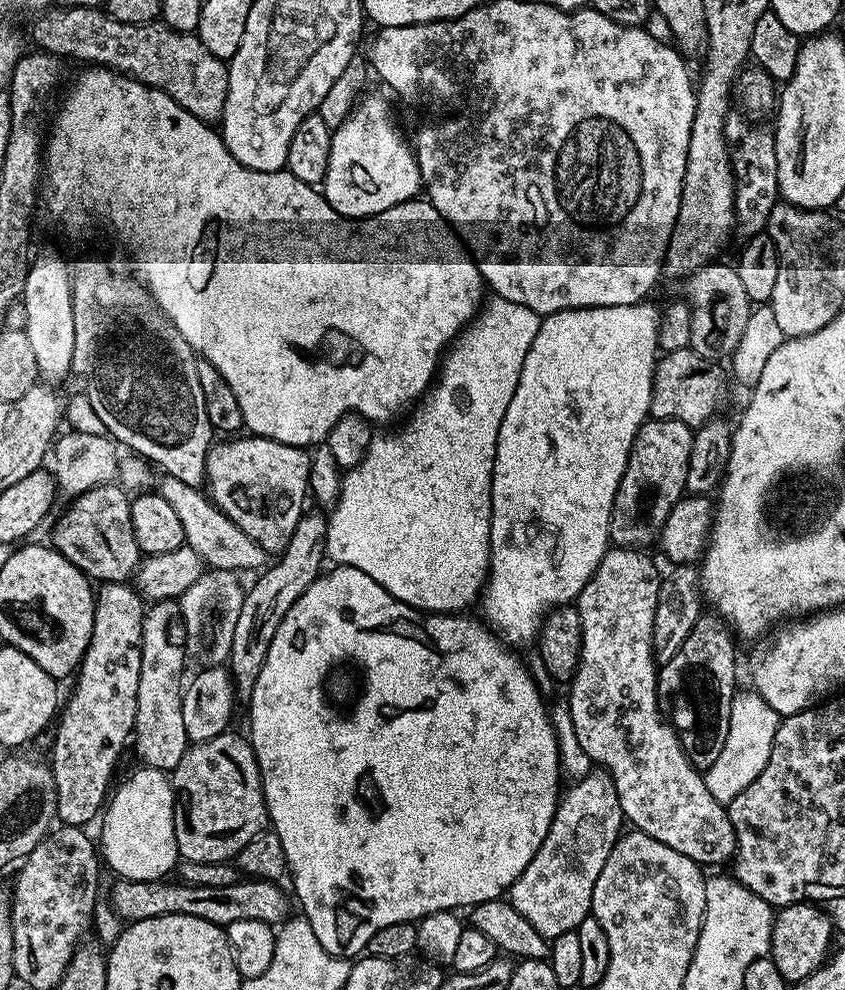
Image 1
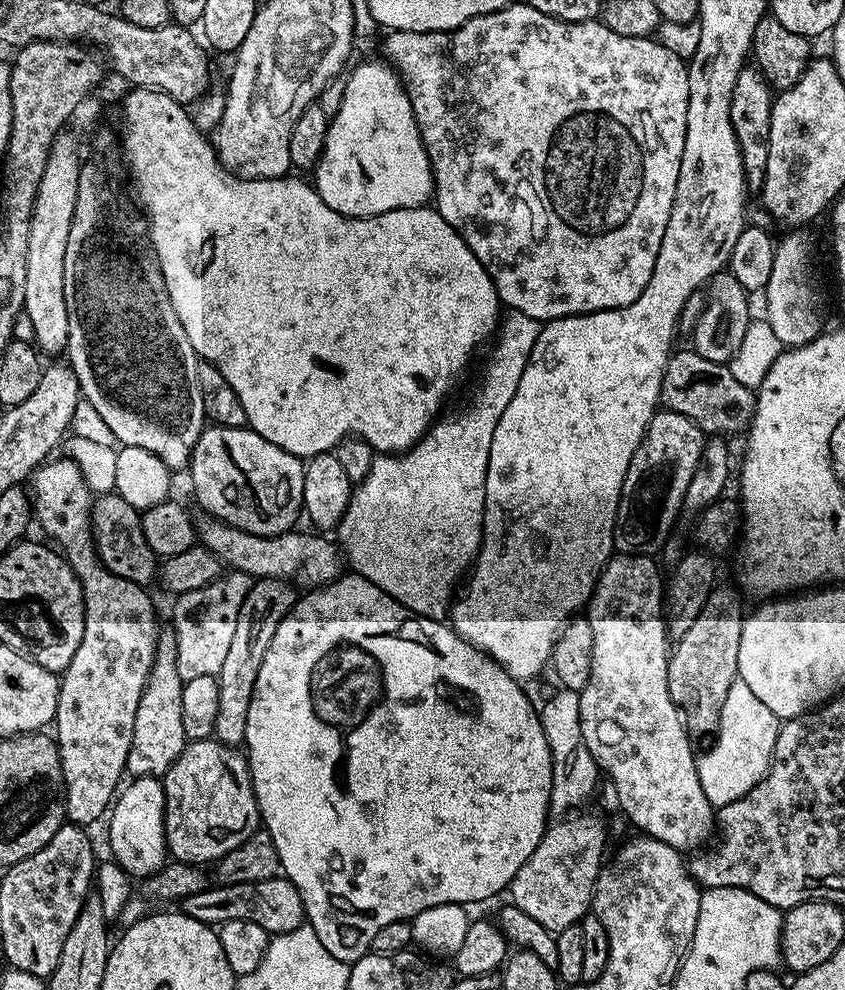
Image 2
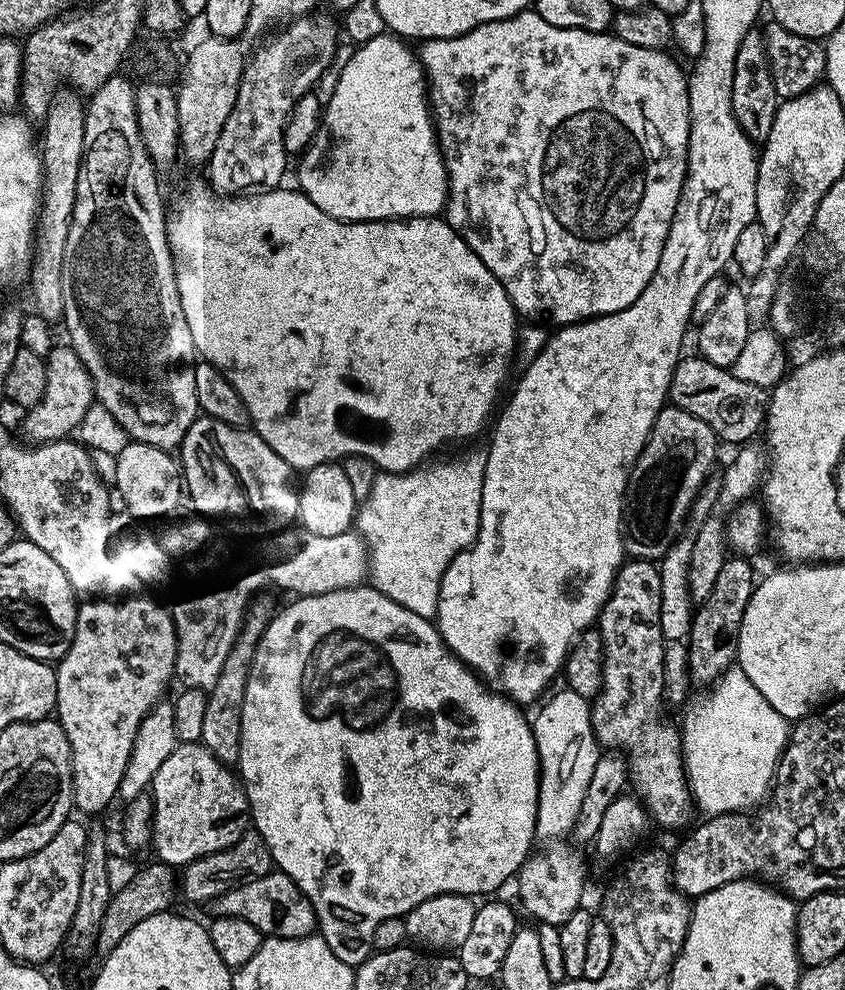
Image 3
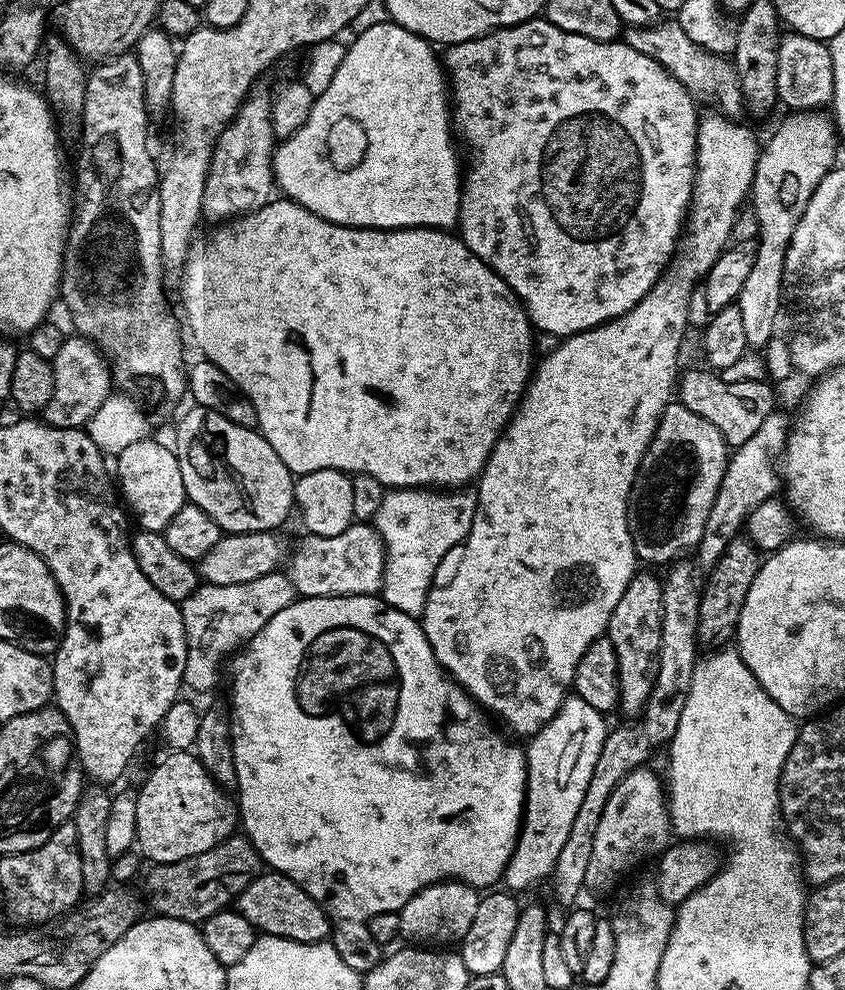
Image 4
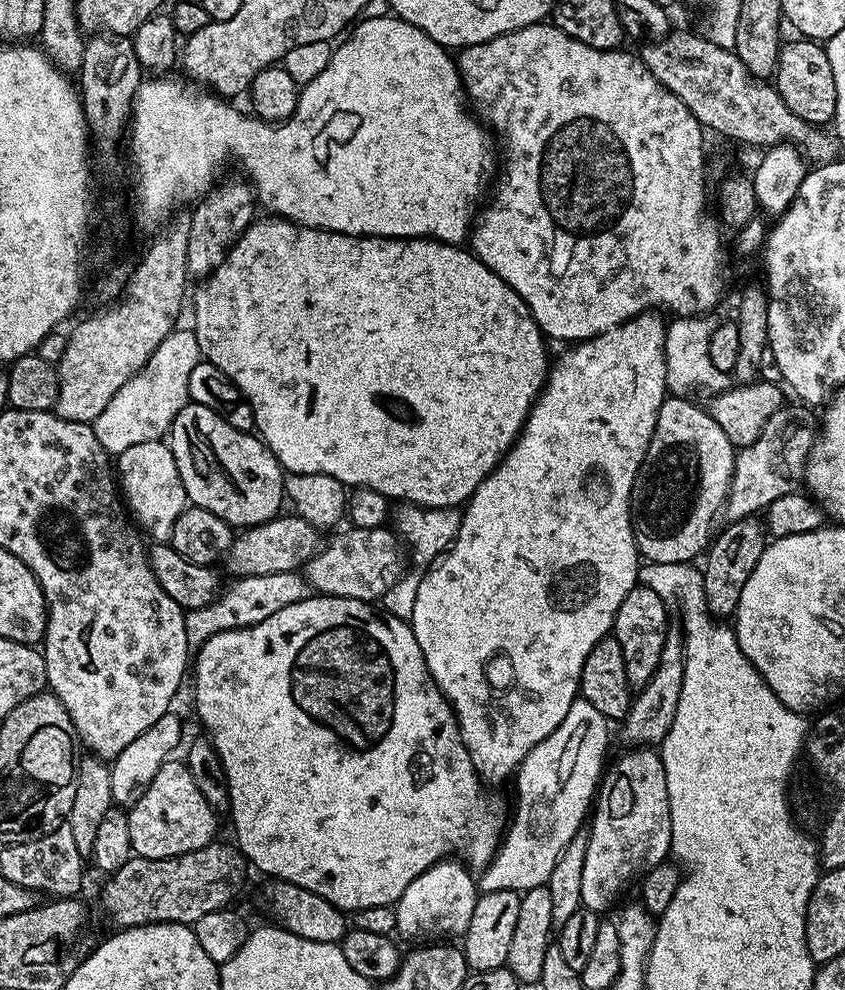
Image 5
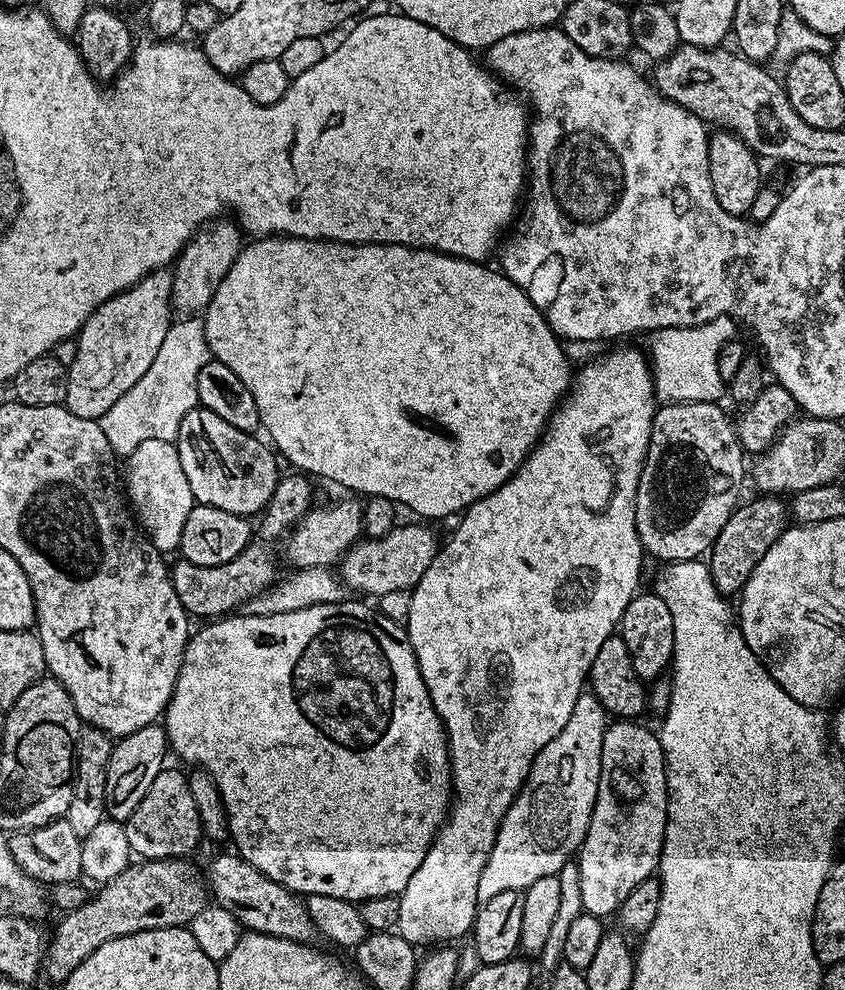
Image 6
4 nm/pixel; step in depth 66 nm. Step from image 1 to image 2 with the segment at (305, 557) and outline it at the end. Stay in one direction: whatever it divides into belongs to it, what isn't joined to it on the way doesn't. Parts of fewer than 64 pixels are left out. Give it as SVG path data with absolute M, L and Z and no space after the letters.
M257 579L238 612L234 634L229 636L230 647L226 659L222 661L220 675L215 677L218 710L214 717L212 736L228 747L239 749L246 738L246 714L250 714L254 682L258 682L262 658L266 658L266 650L270 650L274 630L278 630L278 626L288 617L289 610L298 599L298 592L290 585L288 580Z

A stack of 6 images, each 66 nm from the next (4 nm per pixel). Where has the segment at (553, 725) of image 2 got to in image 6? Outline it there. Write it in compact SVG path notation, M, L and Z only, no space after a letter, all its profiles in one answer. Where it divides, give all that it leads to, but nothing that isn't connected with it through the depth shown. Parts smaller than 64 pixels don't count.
M581 694L578 702L574 702L570 722L566 722L566 726L562 726L562 734L558 734L554 742L546 742L546 746L534 758L528 781L522 785L515 802L502 818L500 829L496 831L496 841L490 850L490 858L486 858L486 866L482 866L481 901L506 890L524 892L538 878L560 873L562 866L577 855L580 843L588 832L596 801L600 781L600 738L604 735L605 727L604 707L596 701L595 696Z

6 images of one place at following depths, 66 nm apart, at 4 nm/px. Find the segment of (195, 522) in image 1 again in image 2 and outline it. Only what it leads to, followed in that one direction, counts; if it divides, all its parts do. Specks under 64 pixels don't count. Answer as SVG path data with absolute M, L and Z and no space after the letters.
M204 518L198 524L198 540L220 559L225 569L234 572L245 572L250 577L269 580L288 580L300 572L301 582L312 584L308 586L331 584L342 572L342 556L337 545L333 541L332 545L324 537L327 535L311 536L308 532L300 531L283 532L280 536L259 536L232 528L215 518Z

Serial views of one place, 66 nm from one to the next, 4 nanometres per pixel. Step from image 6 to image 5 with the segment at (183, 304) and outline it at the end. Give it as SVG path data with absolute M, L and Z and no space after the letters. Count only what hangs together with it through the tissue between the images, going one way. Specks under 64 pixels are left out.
M243 179L227 180L217 183L191 209L190 238L186 246L189 277L207 278L228 256L228 249L236 243L236 239L257 219L258 201L251 183Z

